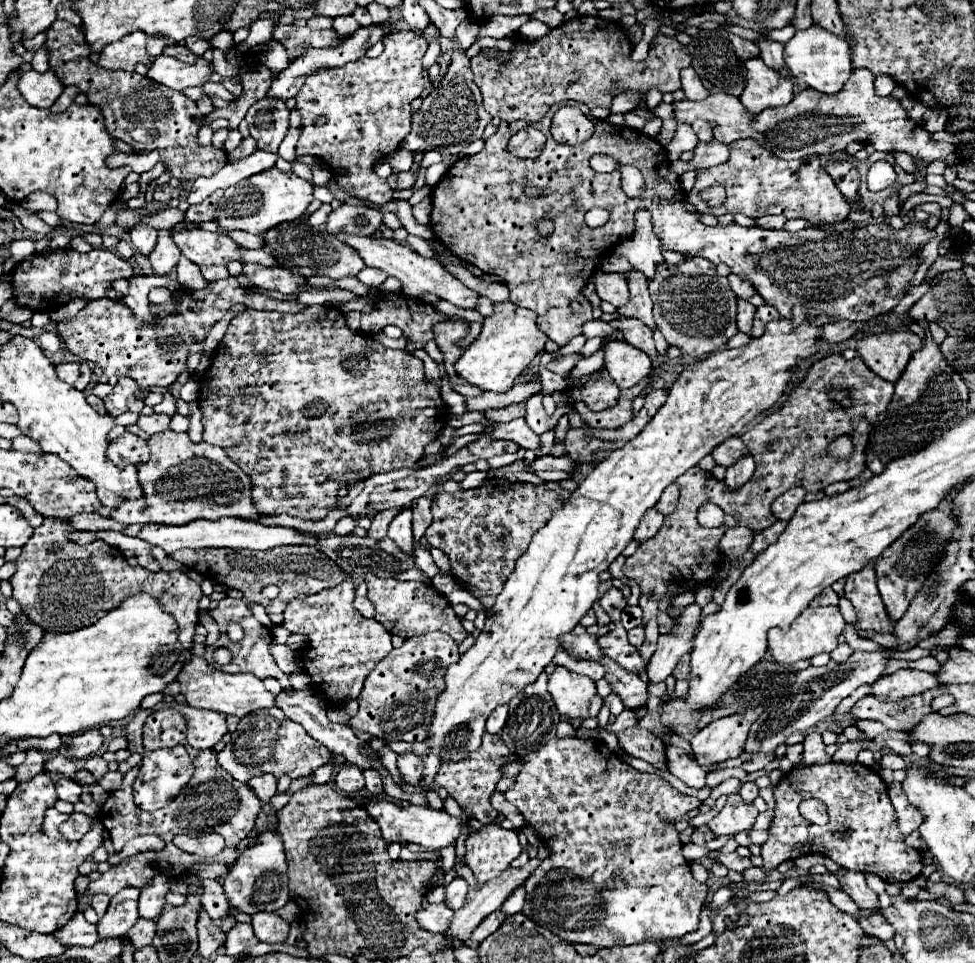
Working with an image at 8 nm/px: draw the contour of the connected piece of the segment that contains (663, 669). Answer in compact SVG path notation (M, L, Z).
M698 603L686 605L682 611L682 617L678 617L672 631L658 637L656 653L652 655L650 665L646 669L650 683L664 681L676 667L678 659L682 655L690 653L692 639L696 635L696 627L700 623L700 613L702 613L702 607Z

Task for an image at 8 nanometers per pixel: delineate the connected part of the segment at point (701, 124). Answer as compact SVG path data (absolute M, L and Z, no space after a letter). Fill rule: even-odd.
M694 121L694 123L692 123L692 129L694 129L694 133L698 135L698 141L702 141L702 143L710 143L710 141L714 139L712 127L710 127L708 121Z

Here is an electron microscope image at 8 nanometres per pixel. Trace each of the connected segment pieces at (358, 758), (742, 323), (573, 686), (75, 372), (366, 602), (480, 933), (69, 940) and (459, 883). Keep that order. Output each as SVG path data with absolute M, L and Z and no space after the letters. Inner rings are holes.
M298 689L280 691L280 693L276 695L276 707L280 707L280 709L286 713L286 717L290 717L292 721L300 723L312 739L316 739L316 741L320 741L322 745L326 745L332 753L344 757L346 763L356 765L356 767L360 767L360 769L372 769L374 761L382 763L382 757L380 757L368 743L360 741L360 739L352 733L350 727L328 721L328 717L326 717L326 701L322 701L322 697L318 697L318 693L314 693L314 691L298 691Z
M738 299L738 317L736 317L736 321L738 321L738 329L740 329L742 333L748 333L748 335L750 335L754 311L756 311L754 305L750 305L750 303Z
M556 667L548 677L548 691L558 713L568 719L596 717L602 707L602 697L596 693L594 681L562 667Z
M58 363L56 365L56 375L62 381L74 385L74 381L78 381L78 377L80 377L80 365L78 363Z
M356 597L354 607L364 615L364 617L374 617L374 605L368 597Z
M494 911L494 913L490 913L476 929L474 929L474 933L470 935L470 941L474 941L474 943L482 943L490 933L494 933L500 925L502 925L502 921L506 919L506 915L502 913L502 911Z
M78 911L66 927L58 929L58 933L54 933L62 945L84 945L84 947L92 947L94 943L100 941L98 937L98 929L94 923L88 923L84 919L84 915Z
M454 877L446 887L446 905L452 909L460 909L466 899L466 891L468 891L468 883L464 881L464 877Z

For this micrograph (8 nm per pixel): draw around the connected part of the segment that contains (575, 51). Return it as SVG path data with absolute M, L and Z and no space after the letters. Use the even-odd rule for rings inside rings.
M580 15L554 27L548 35L536 41L520 39L518 35L510 37L510 41L512 49L508 51L510 59L506 63L500 63L482 51L470 61L474 81L484 97L484 109L502 121L522 119L526 123L538 123L554 103L570 99L584 103L588 109L610 109L612 99L626 91L642 95L634 113L650 121L654 115L646 107L646 93L650 89L674 93L680 89L680 71L690 67L688 49L676 37L664 33L658 33L652 39L644 61L632 61L632 43L626 29L614 21L604 21L598 15Z

